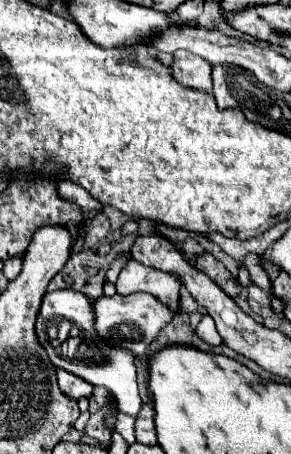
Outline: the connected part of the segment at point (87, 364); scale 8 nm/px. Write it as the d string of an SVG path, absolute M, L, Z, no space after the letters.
M62 289L44 295L40 315L36 319L36 333L40 345L46 349L48 357L58 369L78 375L92 383L114 391L119 411L128 415L138 415L142 400L136 387L136 357L132 351L108 345L94 329L94 301L80 291Z

